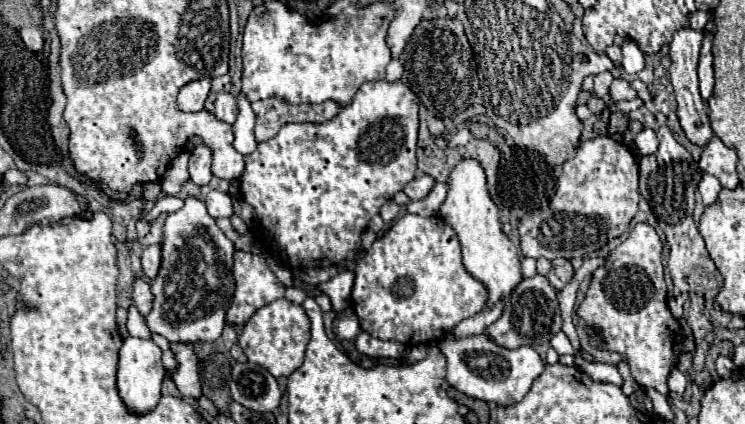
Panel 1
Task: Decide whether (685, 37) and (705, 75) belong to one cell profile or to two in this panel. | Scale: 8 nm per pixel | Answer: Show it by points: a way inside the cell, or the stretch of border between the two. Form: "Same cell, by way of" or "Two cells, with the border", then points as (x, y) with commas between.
Two cells, with the border (705, 33), (702, 42), (702, 47), (699, 53), (699, 64), (697, 73), (700, 96), (702, 97), (702, 100), (705, 103), (707, 103)

